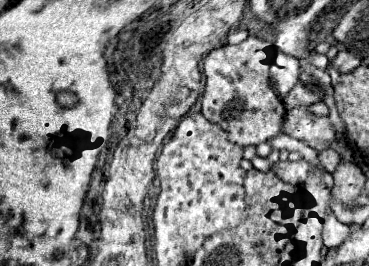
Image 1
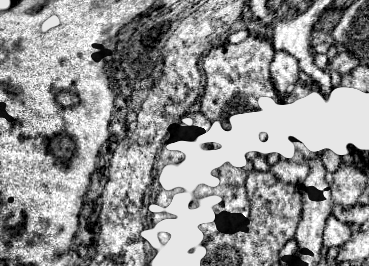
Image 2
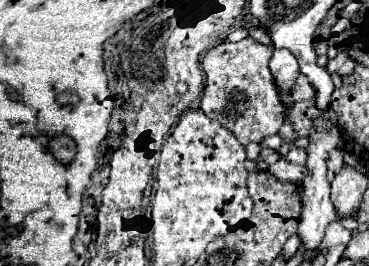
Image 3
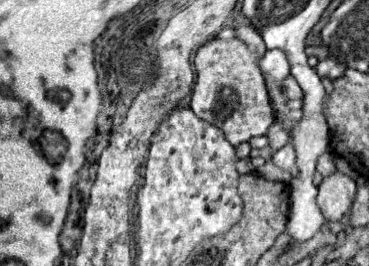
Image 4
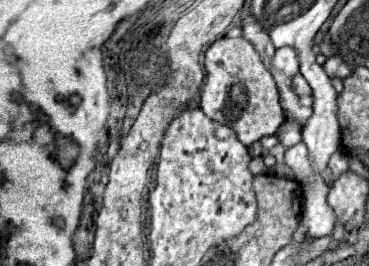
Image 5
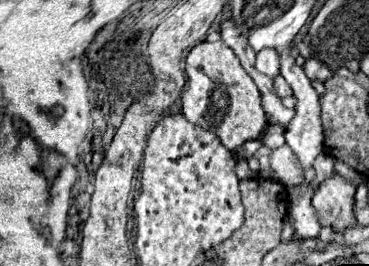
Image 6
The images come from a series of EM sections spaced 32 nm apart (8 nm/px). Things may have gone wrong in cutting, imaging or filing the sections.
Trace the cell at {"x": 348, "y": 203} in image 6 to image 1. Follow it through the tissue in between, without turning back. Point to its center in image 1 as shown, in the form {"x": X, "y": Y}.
{"x": 349, "y": 178}

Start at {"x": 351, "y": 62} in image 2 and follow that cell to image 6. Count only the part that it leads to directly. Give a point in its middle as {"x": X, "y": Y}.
{"x": 316, "y": 71}

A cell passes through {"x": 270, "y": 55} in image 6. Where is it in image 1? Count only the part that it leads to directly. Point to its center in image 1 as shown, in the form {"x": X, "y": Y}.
{"x": 283, "y": 74}

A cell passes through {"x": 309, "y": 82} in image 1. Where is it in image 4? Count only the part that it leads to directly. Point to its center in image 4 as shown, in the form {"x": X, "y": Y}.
{"x": 291, "y": 89}

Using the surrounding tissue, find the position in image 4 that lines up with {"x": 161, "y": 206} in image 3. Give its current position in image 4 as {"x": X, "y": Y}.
{"x": 148, "y": 204}

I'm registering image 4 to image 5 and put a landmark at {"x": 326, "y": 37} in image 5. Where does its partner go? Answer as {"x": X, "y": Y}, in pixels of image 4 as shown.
{"x": 317, "y": 39}

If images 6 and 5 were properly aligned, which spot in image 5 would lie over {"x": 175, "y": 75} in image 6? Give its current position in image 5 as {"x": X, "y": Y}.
{"x": 194, "y": 68}

